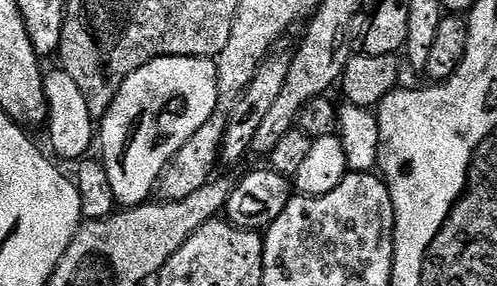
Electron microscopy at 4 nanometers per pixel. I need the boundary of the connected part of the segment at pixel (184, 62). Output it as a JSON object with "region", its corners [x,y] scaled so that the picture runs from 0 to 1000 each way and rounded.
{"region":[[[326,192],[298,227],[274,241],[237,315],[237,336],[201,420],[197,500],[205,507],[203,559],[223,636],[231,706],[247,727],[274,724],[296,706],[312,678],[318,622],[330,605],[338,563],[362,535],[362,521],[427,409],[439,364],[439,227],[431,206],[402,199],[354,199]]]}

